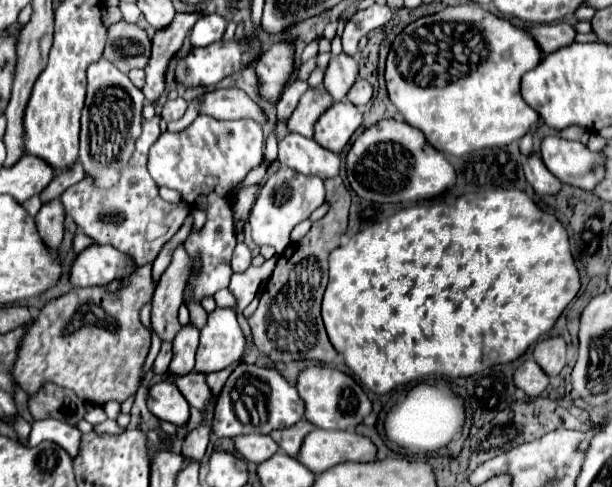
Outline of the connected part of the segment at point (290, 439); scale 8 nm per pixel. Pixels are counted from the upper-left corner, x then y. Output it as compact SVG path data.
M300 420L296 422L294 426L290 428L284 428L284 430L272 430L270 436L272 440L280 446L280 450L284 450L288 456L296 456L298 450L300 450L300 442L306 438L306 434L310 434L314 430L314 426L306 420Z

